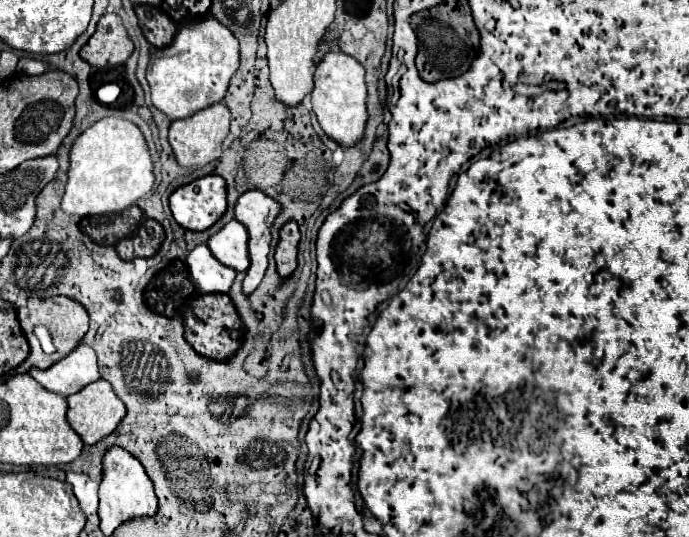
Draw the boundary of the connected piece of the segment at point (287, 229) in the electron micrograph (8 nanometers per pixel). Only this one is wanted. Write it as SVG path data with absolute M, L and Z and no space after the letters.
M289 221L281 229L281 239L275 249L275 261L277 261L277 273L287 279L293 275L297 267L297 245L299 245L299 227L295 221Z

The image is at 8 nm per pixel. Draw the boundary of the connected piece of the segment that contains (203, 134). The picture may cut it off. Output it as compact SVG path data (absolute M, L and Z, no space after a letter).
M215 103L211 107L207 107L207 111L199 111L199 115L193 115L191 119L179 119L171 123L169 129L169 143L175 151L177 163L181 167L205 167L213 161L217 161L223 153L223 139L229 133L229 121L231 121L231 113L227 111L225 103Z

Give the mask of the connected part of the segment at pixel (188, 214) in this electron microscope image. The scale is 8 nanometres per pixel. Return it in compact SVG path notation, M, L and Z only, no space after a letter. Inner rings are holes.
M219 175L201 177L179 187L171 197L175 221L189 231L205 231L215 225L227 211L227 189Z

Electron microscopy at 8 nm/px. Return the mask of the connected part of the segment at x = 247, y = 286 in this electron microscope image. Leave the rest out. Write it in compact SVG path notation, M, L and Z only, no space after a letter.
M259 189L243 193L235 205L235 219L241 221L251 235L251 267L247 269L247 277L243 281L243 293L247 295L259 287L267 271L267 255L271 249L271 225L279 213L281 203Z

